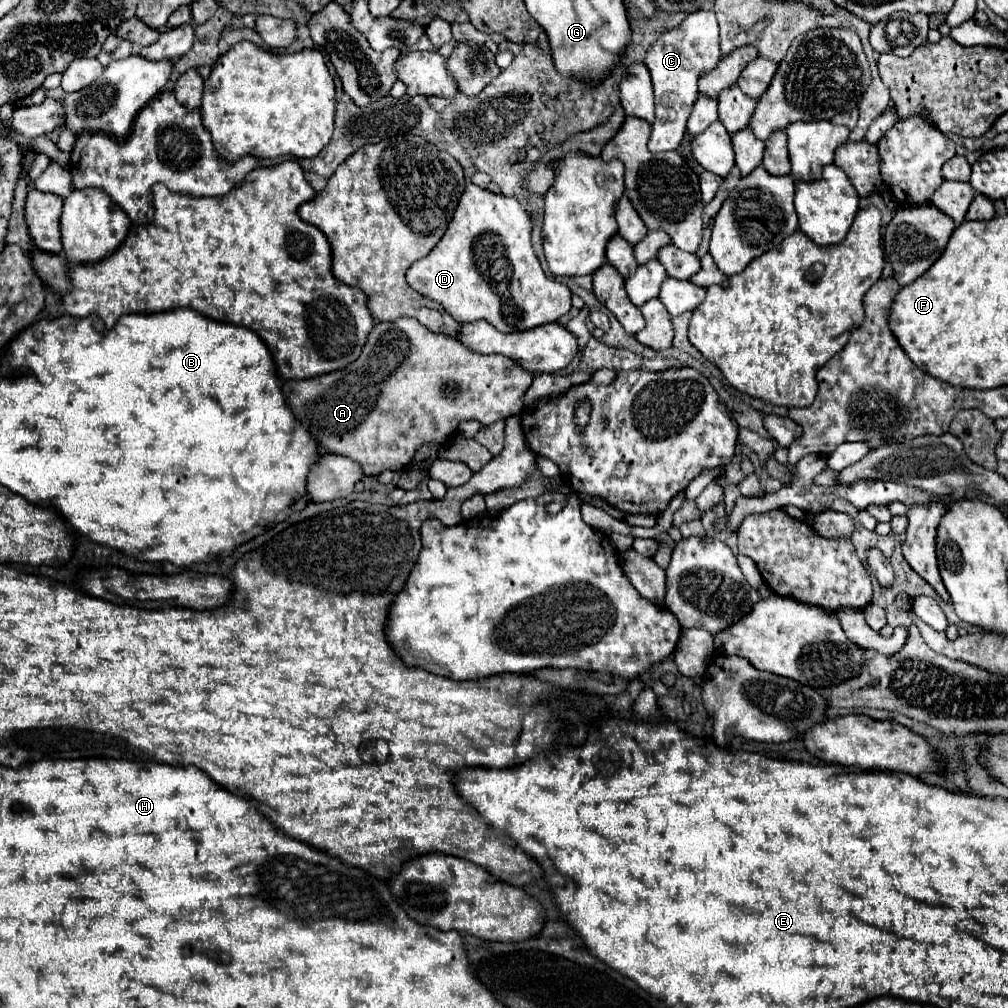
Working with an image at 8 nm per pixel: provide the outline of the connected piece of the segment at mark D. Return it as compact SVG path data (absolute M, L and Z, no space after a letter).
M468 184L448 230L426 258L414 262L408 268L406 280L410 288L442 304L444 310L460 324L488 320L500 332L516 332L556 322L560 316L570 312L572 294L566 284L550 280L542 272L542 266L530 244L530 234L532 234L530 216L518 204L518 200L502 194L492 194L490 190L484 190L476 184Z

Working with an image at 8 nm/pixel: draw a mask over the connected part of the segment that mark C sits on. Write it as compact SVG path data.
M698 10L688 14L680 26L664 32L652 48L646 52L646 68L652 76L654 84L654 104L656 104L656 120L652 124L652 134L648 140L650 152L666 152L676 150L686 132L686 120L692 112L692 106L698 98L698 74L710 72L718 60L722 58L720 42L718 42L718 22L712 10Z

